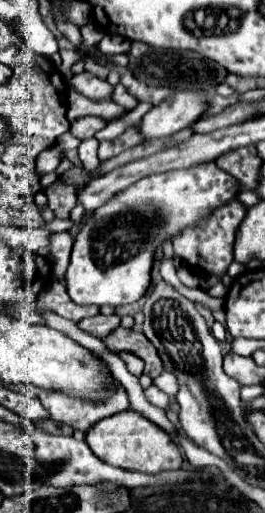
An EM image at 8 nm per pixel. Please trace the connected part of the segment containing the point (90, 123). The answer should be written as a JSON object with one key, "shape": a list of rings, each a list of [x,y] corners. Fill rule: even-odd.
{"shape":[[[87,115],[87,117],[81,117],[77,121],[71,123],[71,135],[75,135],[77,139],[89,139],[93,137],[99,129],[105,127],[105,119],[99,119],[99,117],[93,117],[93,115]]]}

